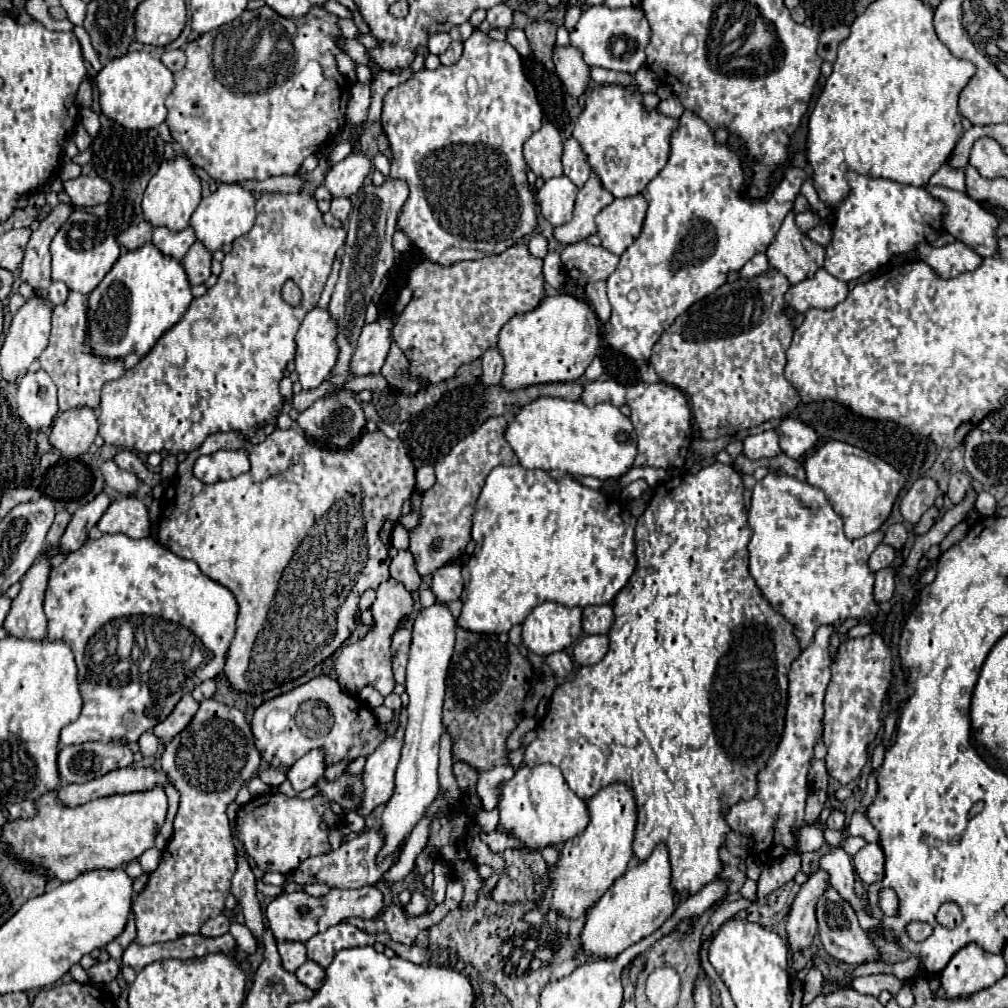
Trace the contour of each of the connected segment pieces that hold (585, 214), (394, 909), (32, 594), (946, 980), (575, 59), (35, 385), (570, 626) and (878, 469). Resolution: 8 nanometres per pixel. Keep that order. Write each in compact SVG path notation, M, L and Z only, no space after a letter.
M592 172L586 184L578 192L574 218L568 224L554 228L556 240L562 244L574 244L574 242L586 240L590 234L596 234L594 218L612 200L614 196L600 184L600 178L596 176L596 172Z
M458 880L450 882L450 894L446 896L444 902L436 904L434 912L426 914L426 916L418 916L418 918L408 918L404 914L404 908L398 906L388 906L380 918L376 920L360 920L360 918L352 918L348 920L350 924L366 930L366 932L388 932L396 942L400 944L412 944L416 940L416 936L434 926L436 922L440 922L450 910L456 910L460 906L462 900L462 884Z
M40 556L22 578L22 590L12 602L12 610L6 616L4 628L10 636L44 640L46 638L46 614L44 594L50 574L48 556Z
M976 944L964 946L940 974L940 984L948 998L966 998L990 988L1006 974L1000 954L990 954Z
M556 46L554 64L566 92L574 98L582 96L590 84L590 66L582 60L580 50L574 46Z
M44 370L26 374L18 382L16 402L18 416L26 426L30 426L32 430L48 428L58 414L56 384Z
M544 602L538 604L528 618L522 622L522 644L540 656L548 656L552 652L560 652L564 648L568 648L570 644L574 644L578 638L582 636L582 608L574 606L562 606L558 602Z
M830 440L820 446L812 456L806 458L804 470L806 482L820 488L834 510L842 516L848 538L862 538L870 532L876 532L888 520L906 482L904 476L882 458L840 440Z

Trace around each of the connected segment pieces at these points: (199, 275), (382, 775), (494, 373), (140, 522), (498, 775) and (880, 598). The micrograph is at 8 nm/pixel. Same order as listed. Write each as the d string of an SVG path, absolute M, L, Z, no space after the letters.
M194 242L190 246L190 250L188 250L188 254L182 260L182 266L186 270L188 282L192 286L204 284L208 280L208 276L210 276L210 262L212 262L212 254L200 242Z
M398 728L394 736L388 736L374 754L366 758L362 772L364 798L356 812L368 818L380 804L386 804L394 792L394 772L400 760L400 750L404 742L404 728Z
M490 348L482 356L482 380L484 384L500 384L504 360L496 348Z
M136 496L114 500L98 522L102 534L126 534L130 538L144 538L150 532L148 510Z
M496 766L480 774L478 796L482 798L482 808L490 810L496 804L496 800L500 798L500 784L504 784L504 780L510 780L512 776L514 776L512 766Z
M884 568L876 574L876 584L874 584L874 600L876 604L890 600L894 594L894 570Z

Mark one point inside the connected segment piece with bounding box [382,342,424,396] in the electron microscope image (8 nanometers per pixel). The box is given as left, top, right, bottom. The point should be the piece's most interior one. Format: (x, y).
(394, 370)

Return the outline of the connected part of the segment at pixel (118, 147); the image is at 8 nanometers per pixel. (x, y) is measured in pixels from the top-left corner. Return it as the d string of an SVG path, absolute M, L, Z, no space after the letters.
M110 124L92 142L92 164L96 172L106 178L112 186L112 198L102 206L102 218L106 218L108 228L112 228L116 240L126 250L136 250L150 242L152 226L142 216L142 194L148 180L156 174L164 162L164 140L156 130L126 130L120 124Z

